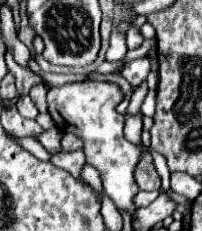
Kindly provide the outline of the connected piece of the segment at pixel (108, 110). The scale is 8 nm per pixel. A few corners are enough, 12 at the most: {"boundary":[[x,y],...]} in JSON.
{"boundary":[[109,81],[49,89],[49,113],[85,141],[117,209],[135,211],[141,151]]}

